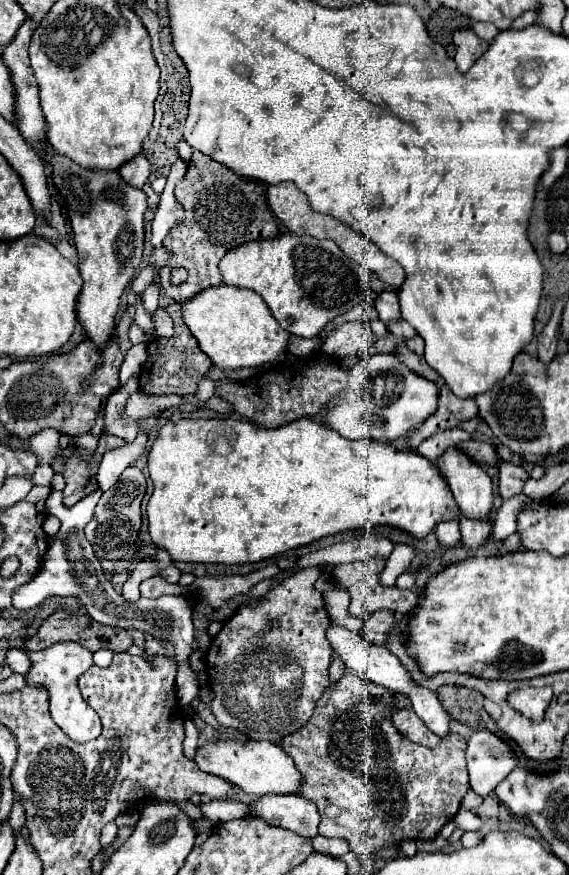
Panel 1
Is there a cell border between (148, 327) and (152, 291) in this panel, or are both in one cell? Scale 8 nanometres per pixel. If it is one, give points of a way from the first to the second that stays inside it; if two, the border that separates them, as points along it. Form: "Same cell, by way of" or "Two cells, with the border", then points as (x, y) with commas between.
Two cells, with the border (139, 297), (141, 298), (141, 303), (143, 304), (144, 310), (146, 310), (148, 316), (152, 317)

